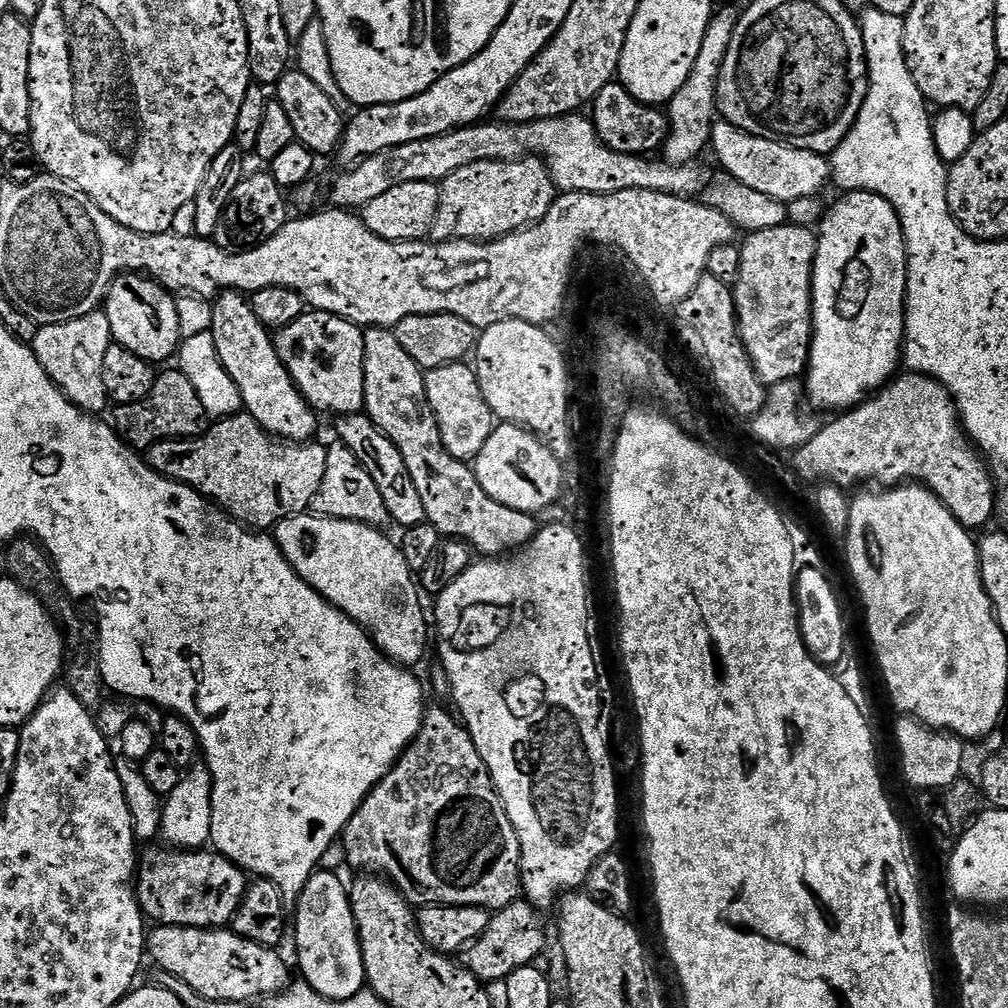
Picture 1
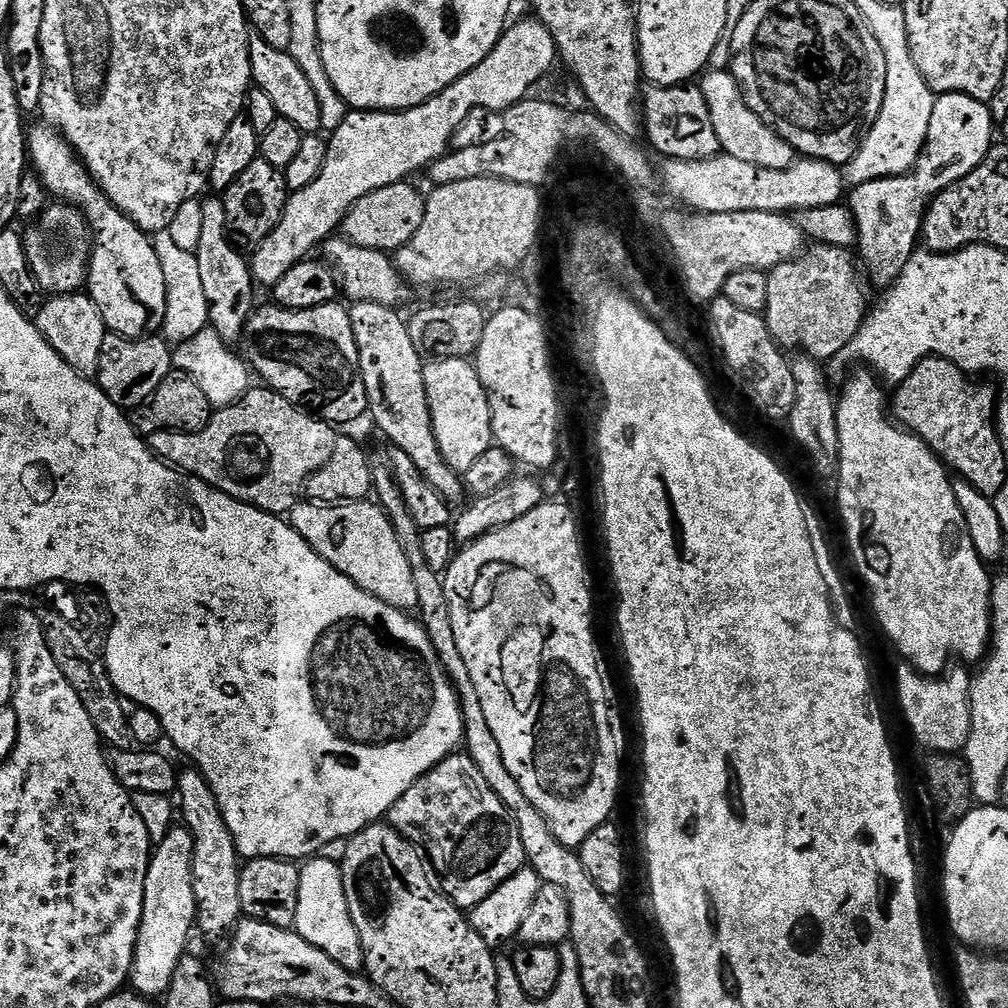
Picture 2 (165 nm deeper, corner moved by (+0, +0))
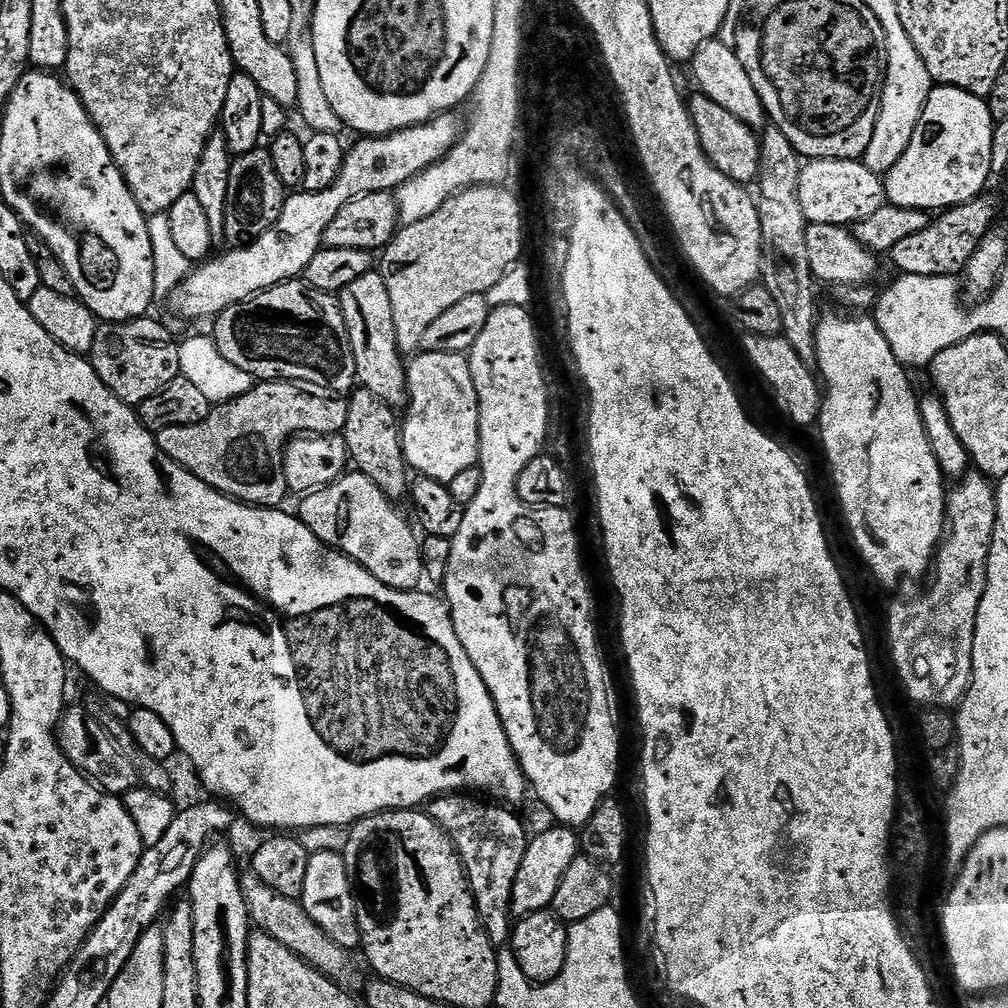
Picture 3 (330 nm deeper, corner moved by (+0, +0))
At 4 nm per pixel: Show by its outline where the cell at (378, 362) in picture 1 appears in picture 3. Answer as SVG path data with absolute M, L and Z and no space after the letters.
M379 271L367 272L343 288L338 299L350 338L350 350L354 354L359 387L370 390L370 394L382 398L382 402L403 405L408 398L408 374L405 357L394 334L394 310L390 307L390 290L386 290L386 282Z

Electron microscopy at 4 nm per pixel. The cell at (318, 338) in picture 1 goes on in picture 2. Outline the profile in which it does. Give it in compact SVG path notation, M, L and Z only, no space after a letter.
M268 302L268 305L257 307L252 313L252 317L248 319L248 325L244 327L242 337L242 345L244 344L243 359L246 361L249 369L253 373L256 372L261 376L263 383L272 391L280 396L286 397L291 404L297 405L317 416L321 420L333 426L341 426L340 424L352 424L360 415L368 412L368 395L366 394L366 386L362 382L362 374L360 373L360 359L358 358L358 346L354 342L354 330L352 329L352 317L347 307L343 308L340 302L323 304L322 306L314 306L310 310L290 310L289 308L281 308L275 302Z

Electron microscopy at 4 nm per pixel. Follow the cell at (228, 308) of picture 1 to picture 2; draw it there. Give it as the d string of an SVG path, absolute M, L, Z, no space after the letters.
M205 199L202 203L202 239L198 242L198 250L195 255L198 260L199 275L202 278L203 289L206 292L206 302L209 303L208 322L211 331L219 334L225 342L232 346L235 345L235 340L237 343L243 337L244 327L248 325L248 319L252 317L252 313L257 307L256 291L258 291L258 288L253 281L249 261L246 256L239 252L241 249L230 239L223 199L212 199L216 200Z

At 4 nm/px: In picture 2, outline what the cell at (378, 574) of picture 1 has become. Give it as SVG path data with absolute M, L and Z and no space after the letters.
M300 502L290 513L290 523L302 538L306 538L308 545L313 548L330 566L348 576L362 590L399 610L416 610L419 606L417 587L414 586L410 562L406 562L406 554L396 537L388 515L376 502L353 502L350 504L333 504L325 506L315 502Z

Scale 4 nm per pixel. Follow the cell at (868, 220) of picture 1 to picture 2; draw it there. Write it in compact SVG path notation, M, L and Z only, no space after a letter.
M961 92L937 95L936 105L930 114L924 151L920 153L920 159L912 171L902 176L865 180L857 183L853 192L851 189L850 211L856 224L855 247L860 248L858 260L863 271L864 268L868 271L869 278L880 290L895 284L906 262L910 262L918 244L924 213L932 197L946 191L954 182L966 178L966 174L975 170L993 148L992 127L992 110L985 101L975 100Z

